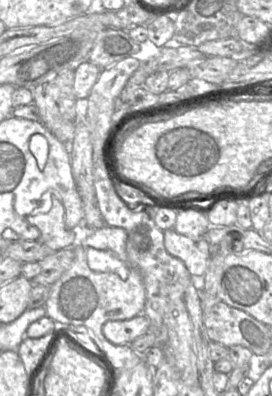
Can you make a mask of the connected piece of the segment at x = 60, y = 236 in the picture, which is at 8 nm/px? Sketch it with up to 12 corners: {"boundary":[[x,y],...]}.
{"boundary":[[50,193],[44,213],[26,217],[51,251],[71,247],[75,235],[65,225],[59,194]]}

